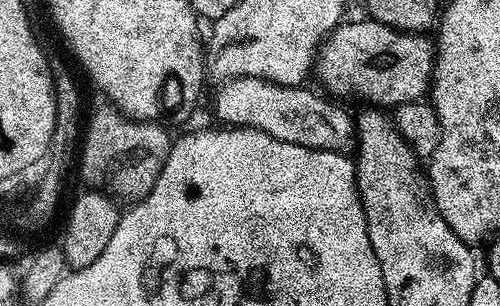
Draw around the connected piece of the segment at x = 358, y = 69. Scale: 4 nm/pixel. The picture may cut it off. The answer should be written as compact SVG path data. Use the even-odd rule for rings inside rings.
M345 19L320 46L314 77L329 89L327 92L333 98L352 97L357 93L372 107L423 101L429 96L432 72L436 69L436 51L433 42L426 38L424 33L401 33L381 21Z

